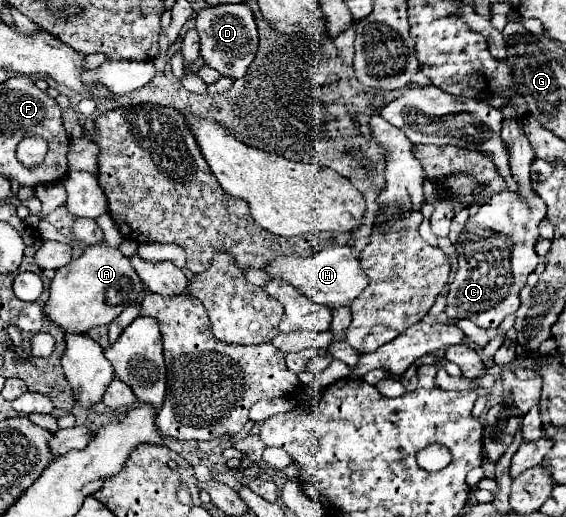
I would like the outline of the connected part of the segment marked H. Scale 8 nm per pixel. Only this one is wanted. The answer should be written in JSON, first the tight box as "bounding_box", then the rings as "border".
{"bounding_box":[265,245,369,309],"border":[[[329,245],[323,251],[319,251],[317,255],[307,257],[307,259],[281,257],[275,263],[271,263],[265,271],[283,281],[291,281],[291,285],[295,285],[303,295],[307,295],[313,301],[327,305],[331,309],[351,305],[351,301],[355,301],[363,293],[363,289],[369,285],[369,279],[367,279],[363,267],[359,265],[359,259],[353,255],[351,247],[347,247],[347,245],[345,247]]]}

